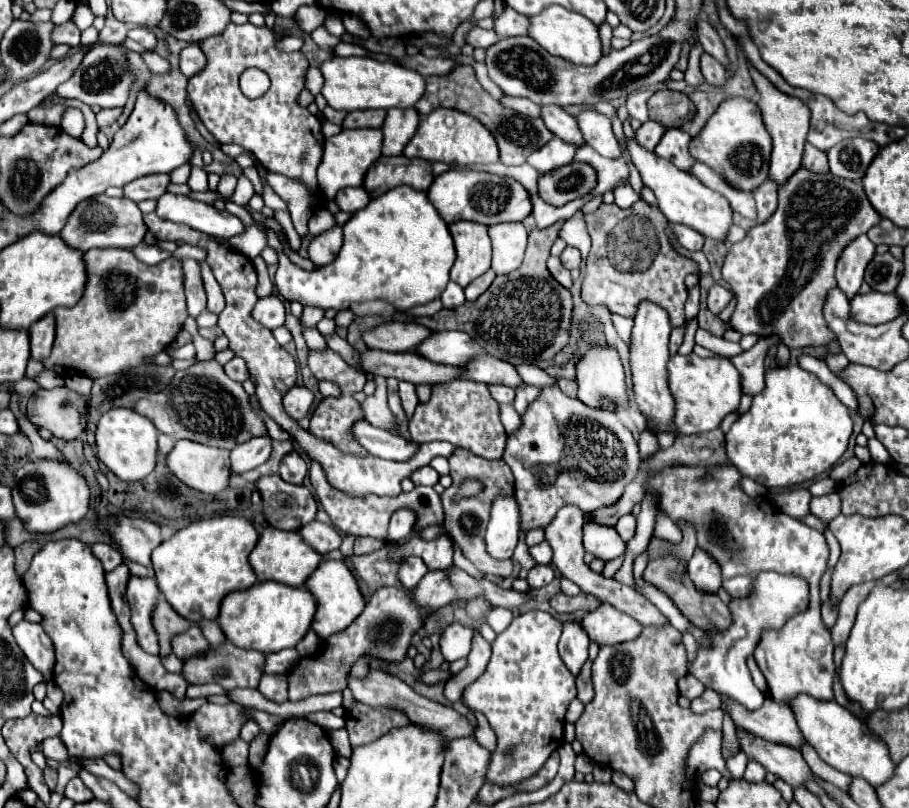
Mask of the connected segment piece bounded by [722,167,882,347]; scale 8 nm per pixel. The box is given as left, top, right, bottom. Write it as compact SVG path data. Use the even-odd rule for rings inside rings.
M800 167L786 183L778 187L778 209L774 215L752 227L746 237L730 245L722 277L732 287L732 293L738 299L736 311L730 319L732 329L738 329L742 335L780 335L782 343L788 347L808 347L808 345L826 345L832 341L832 333L826 327L822 317L822 303L828 289L836 287L834 267L844 243L850 243L856 235L868 233L870 227L880 223L878 211L870 205L864 189L856 181L836 177L832 173L812 173L806 167Z

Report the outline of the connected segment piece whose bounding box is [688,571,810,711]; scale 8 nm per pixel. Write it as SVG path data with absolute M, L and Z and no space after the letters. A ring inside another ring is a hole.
M776 571L758 573L752 583L752 593L748 597L732 599L728 603L728 609L732 613L732 625L726 631L706 631L710 645L698 645L696 659L690 663L688 673L702 681L704 687L720 691L748 711L756 711L756 707L762 707L764 695L752 683L746 659L754 655L754 649L760 643L764 631L780 631L790 617L808 609L808 591L808 581L798 575L782 575Z

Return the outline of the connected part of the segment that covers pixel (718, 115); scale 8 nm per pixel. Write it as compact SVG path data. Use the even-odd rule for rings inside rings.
M732 97L720 103L716 113L706 121L704 129L690 139L690 155L706 163L732 187L740 191L756 191L766 179L770 169L772 139L762 123L762 115L756 103L744 97Z

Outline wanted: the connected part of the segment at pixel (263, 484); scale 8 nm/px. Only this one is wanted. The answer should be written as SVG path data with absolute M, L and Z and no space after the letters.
M272 475L260 477L256 487L262 493L264 515L272 527L296 531L316 519L318 503L304 485L292 485Z

